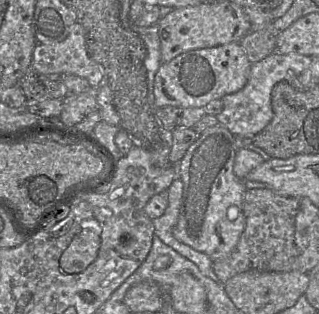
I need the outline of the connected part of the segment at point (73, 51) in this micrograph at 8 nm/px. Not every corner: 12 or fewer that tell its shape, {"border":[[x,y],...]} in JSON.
{"border":[[77,21],[61,42],[37,43],[31,69],[76,75],[92,89],[104,71],[87,52]]}

